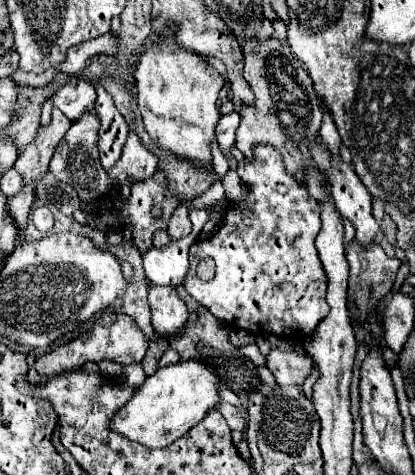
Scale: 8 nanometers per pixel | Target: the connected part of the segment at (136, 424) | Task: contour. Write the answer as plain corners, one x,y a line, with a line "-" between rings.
196,359
180,361
176,365
160,367
154,375
146,377
134,399
114,415
112,429
150,449
166,447
200,423
220,401
220,377
216,371

